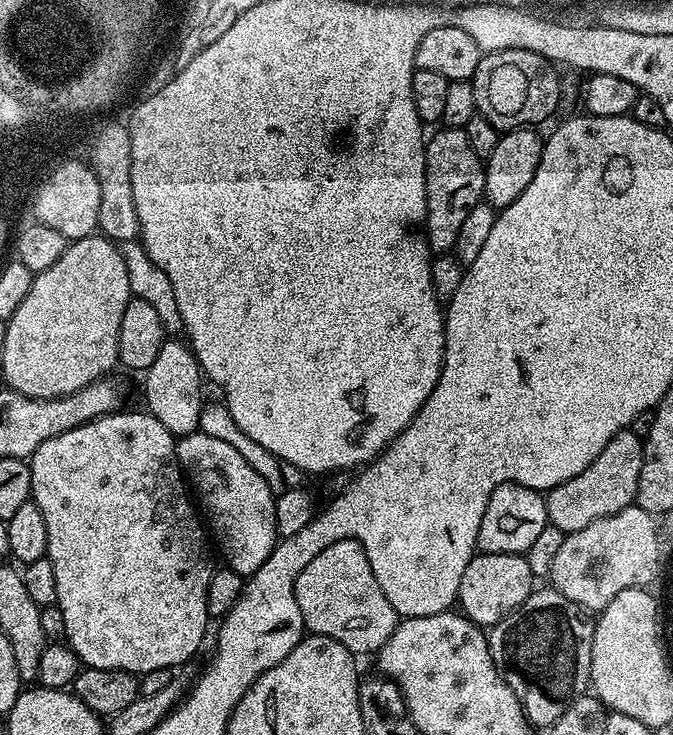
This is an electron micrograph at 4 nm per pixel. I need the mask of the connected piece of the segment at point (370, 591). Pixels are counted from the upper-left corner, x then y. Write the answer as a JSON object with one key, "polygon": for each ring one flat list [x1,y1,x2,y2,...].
{"polygon":[[339,540,334,546,326,546,310,566,298,574,294,584,298,598,298,610,302,610,305,629,311,635,334,638,353,654,379,653,394,632,398,617,394,606,382,594,374,570,370,570,370,558,357,540]]}

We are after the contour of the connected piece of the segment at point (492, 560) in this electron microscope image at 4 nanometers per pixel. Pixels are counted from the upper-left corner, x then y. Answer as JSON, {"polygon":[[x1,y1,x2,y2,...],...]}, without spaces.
{"polygon":[[477,551,470,558,458,586,458,608,475,624,491,626,505,620,534,591,534,577,527,555]]}

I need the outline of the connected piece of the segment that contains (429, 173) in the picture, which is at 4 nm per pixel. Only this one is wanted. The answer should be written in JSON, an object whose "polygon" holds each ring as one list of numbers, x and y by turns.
{"polygon":[[441,127,427,137,424,146,424,173,426,174,426,206,428,218,426,235,428,247,433,253,448,254,458,242,458,230,466,219,466,214,481,203,484,196,485,161,474,154,470,138,466,138,463,128]]}

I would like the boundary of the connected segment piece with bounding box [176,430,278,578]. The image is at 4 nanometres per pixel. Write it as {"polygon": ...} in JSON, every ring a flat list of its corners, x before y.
{"polygon":[[199,430,177,439,176,457,194,492,196,487,199,507,206,517,215,547,217,544,224,555,223,563,242,577,253,576,258,566,270,558,278,539,276,496,266,478,262,478,262,474,258,474,258,470,254,470,254,466,230,446,230,442,210,438,210,434]]}

